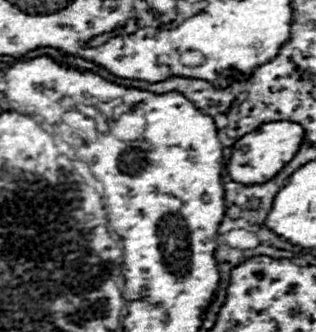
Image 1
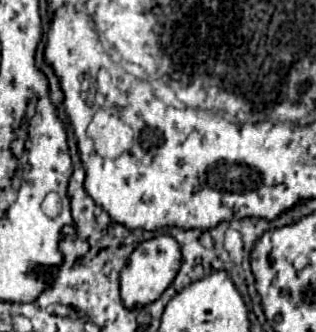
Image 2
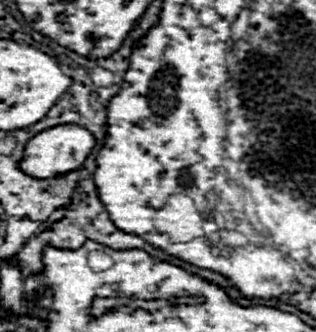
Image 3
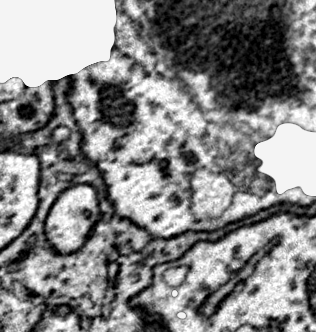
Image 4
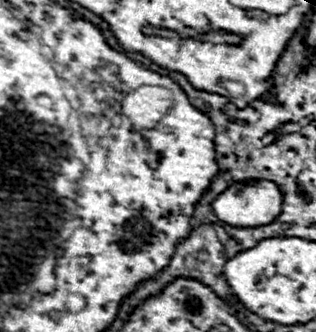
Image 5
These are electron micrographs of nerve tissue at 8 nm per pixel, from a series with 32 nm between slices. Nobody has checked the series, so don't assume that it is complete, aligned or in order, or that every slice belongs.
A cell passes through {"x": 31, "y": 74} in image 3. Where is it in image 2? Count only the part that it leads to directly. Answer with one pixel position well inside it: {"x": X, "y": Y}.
{"x": 204, "y": 330}

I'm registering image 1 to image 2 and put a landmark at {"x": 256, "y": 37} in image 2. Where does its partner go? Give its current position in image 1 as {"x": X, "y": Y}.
{"x": 34, "y": 271}

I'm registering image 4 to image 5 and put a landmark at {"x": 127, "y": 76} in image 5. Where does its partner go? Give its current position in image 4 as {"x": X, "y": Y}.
{"x": 248, "y": 195}

